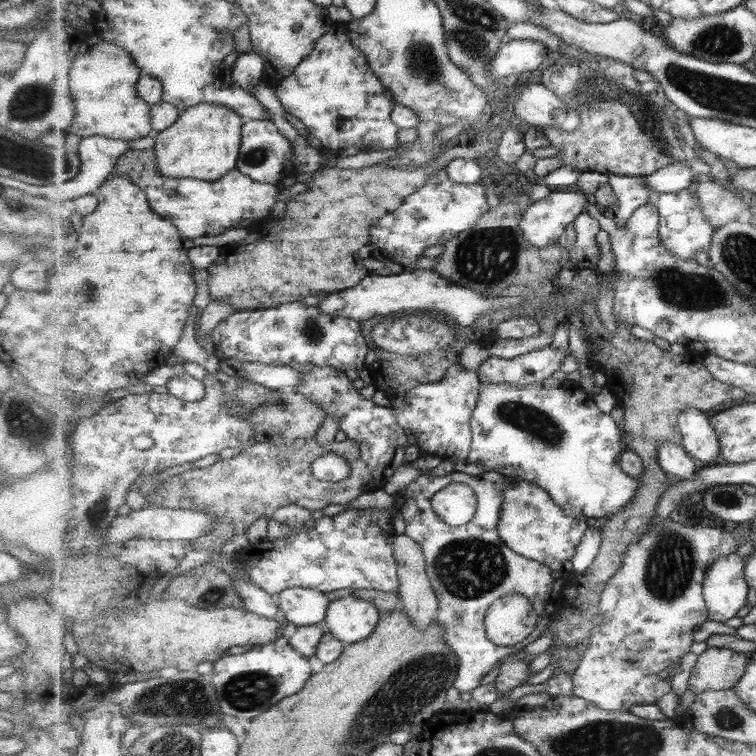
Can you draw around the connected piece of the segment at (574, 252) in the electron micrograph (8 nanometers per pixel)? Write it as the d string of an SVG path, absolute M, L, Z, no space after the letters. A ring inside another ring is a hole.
M583 212L573 224L577 231L577 241L569 252L569 266L574 271L583 267L595 269L597 262L601 260L601 246L597 242L597 234L602 230L599 221L588 212Z

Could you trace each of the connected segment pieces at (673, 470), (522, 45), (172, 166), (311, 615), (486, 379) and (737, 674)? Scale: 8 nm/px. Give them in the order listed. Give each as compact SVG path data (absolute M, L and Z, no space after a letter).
M664 443L660 447L658 457L659 464L675 480L689 480L689 478L695 478L695 474L698 473L700 462L677 443Z
M519 39L507 40L502 43L501 50L489 64L491 77L505 78L511 74L518 75L521 72L533 72L539 70L539 66L549 56L546 44L538 40Z
M201 102L197 106L182 112L182 117L170 129L155 133L155 154L157 154L157 170L169 178L199 178L217 182L223 176L237 169L239 154L242 149L242 126L245 120L241 115L226 108L223 104Z
M301 587L287 589L276 598L280 616L297 627L313 626L326 620L327 610L331 604L324 592Z
M545 346L541 350L517 356L513 361L499 356L488 357L477 369L483 383L509 383L528 385L545 381L563 366L567 351Z
M710 646L699 656L699 664L687 687L696 695L707 690L729 690L745 676L749 664L748 654L731 649Z

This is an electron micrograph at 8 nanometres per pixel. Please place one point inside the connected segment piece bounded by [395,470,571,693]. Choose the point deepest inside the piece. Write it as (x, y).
(470, 566)

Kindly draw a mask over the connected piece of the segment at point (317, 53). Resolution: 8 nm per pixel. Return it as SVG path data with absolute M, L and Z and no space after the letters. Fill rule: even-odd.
M333 28L319 38L311 55L297 66L291 76L283 79L276 93L283 103L284 110L303 122L307 130L321 142L323 151L329 155L355 156L359 152L389 150L400 143L398 137L400 128L392 120L397 105L393 93L371 70L369 59L361 49L355 47L350 34L340 29Z

